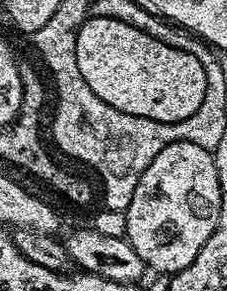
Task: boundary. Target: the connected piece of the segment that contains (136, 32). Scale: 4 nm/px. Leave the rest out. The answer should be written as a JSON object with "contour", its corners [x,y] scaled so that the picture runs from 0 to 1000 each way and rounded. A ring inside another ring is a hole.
{"contour":[[[383,58],[335,120],[335,216],[352,230],[352,258],[370,258],[370,285],[388,285],[388,299],[405,299],[458,354],[564,395],[617,395],[634,409],[687,409],[740,430],[841,399],[899,347],[903,244],[881,203],[828,175],[740,162],[740,148],[705,148],[705,134],[656,127],[621,93],[529,79],[529,65]]]}

